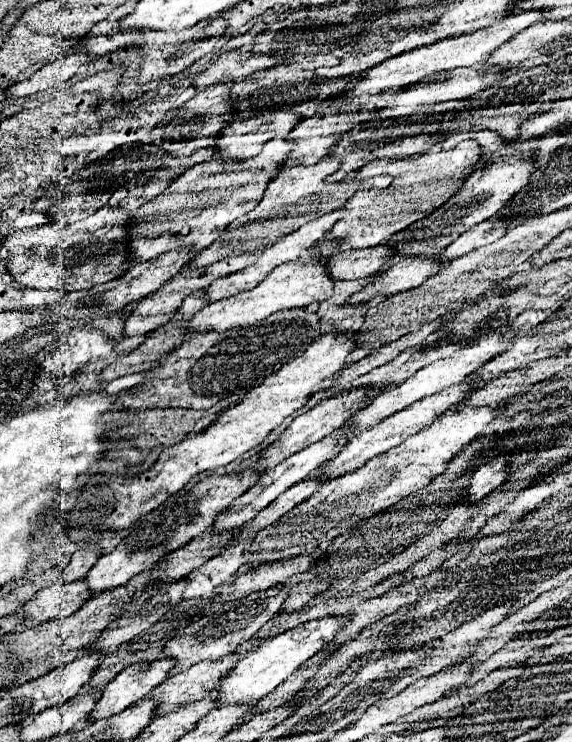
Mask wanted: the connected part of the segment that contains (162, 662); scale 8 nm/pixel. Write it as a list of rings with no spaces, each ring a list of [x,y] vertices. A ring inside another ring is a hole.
[[[159,657],[151,663],[129,665],[105,687],[101,699],[97,701],[97,707],[89,717],[105,719],[127,709],[137,699],[149,697],[151,689],[161,685],[169,677],[169,671],[173,669],[173,665],[175,663],[171,657]]]

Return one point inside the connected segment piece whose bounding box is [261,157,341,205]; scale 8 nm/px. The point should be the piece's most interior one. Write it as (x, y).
(291, 186)

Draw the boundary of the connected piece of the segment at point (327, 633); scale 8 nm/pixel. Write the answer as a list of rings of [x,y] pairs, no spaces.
[[[339,615],[339,617],[323,617],[317,621],[307,621],[295,629],[289,629],[273,639],[267,639],[265,643],[261,643],[257,649],[249,651],[245,659],[241,659],[237,663],[237,667],[221,681],[219,685],[219,697],[221,697],[221,705],[225,703],[237,703],[237,701],[257,701],[265,695],[269,695],[279,683],[283,683],[285,679],[289,679],[289,675],[293,671],[297,671],[301,665],[305,665],[313,655],[317,655],[323,647],[327,647],[337,631],[341,627],[345,627],[349,621],[349,615]]]

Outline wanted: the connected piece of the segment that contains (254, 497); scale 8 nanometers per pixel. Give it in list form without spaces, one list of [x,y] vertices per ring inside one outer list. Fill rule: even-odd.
[[[341,429],[341,431],[337,431],[337,433],[333,433],[333,435],[317,441],[317,443],[313,443],[313,445],[309,445],[309,447],[305,447],[305,449],[299,451],[297,455],[291,455],[289,459],[281,461],[277,467],[265,471],[265,475],[259,477],[259,481],[255,483],[255,487],[251,487],[251,489],[245,491],[241,497],[237,497],[237,499],[227,507],[229,511],[225,511],[225,513],[221,513],[221,515],[217,517],[217,521],[213,523],[211,529],[213,529],[213,531],[225,531],[225,529],[239,529],[239,527],[243,527],[243,525],[245,525],[247,521],[251,521],[261,509],[265,509],[271,501],[275,501],[283,491],[287,491],[289,487],[293,487],[295,483],[307,479],[307,477],[309,477],[317,467],[321,467],[325,461],[337,457],[339,451],[349,443],[349,439],[351,439],[349,433],[345,433],[345,431]]]

